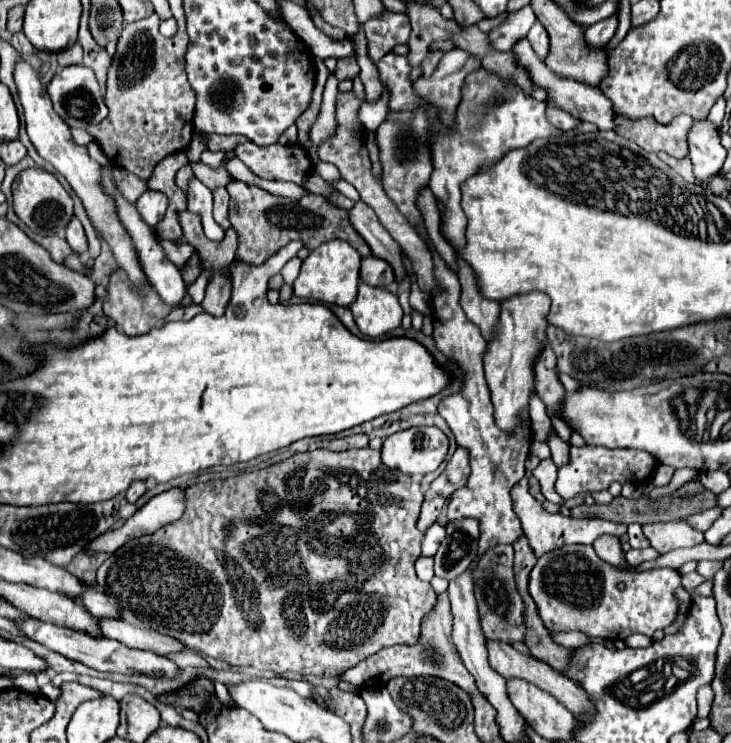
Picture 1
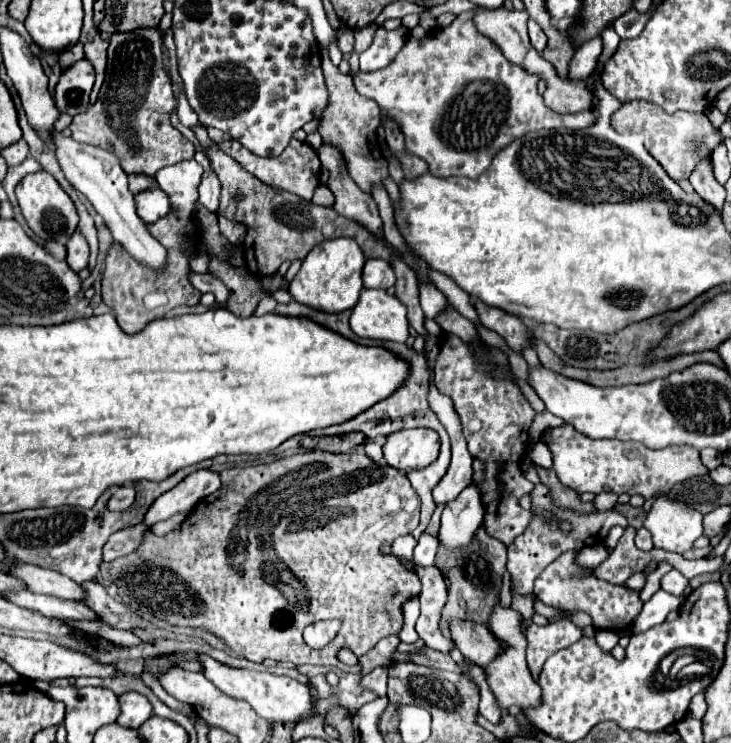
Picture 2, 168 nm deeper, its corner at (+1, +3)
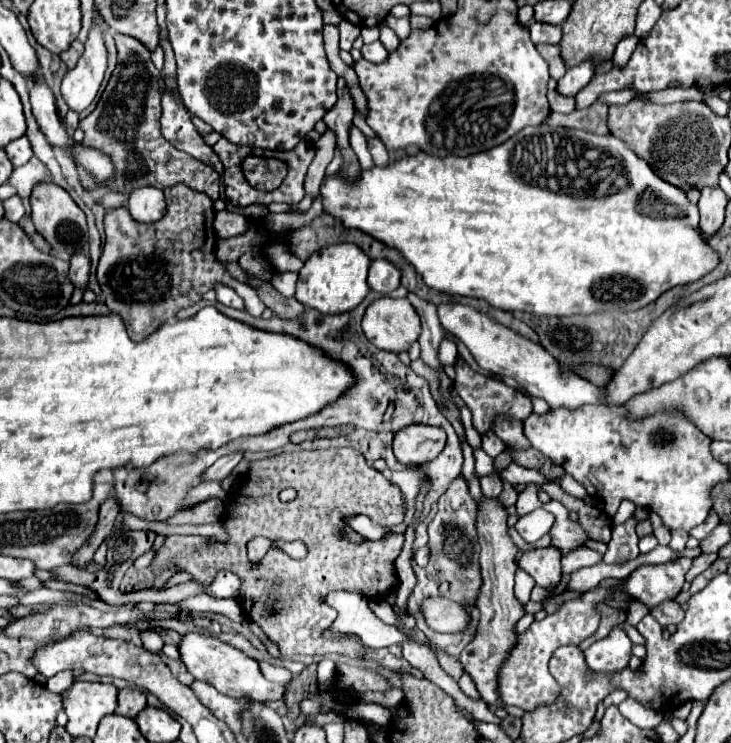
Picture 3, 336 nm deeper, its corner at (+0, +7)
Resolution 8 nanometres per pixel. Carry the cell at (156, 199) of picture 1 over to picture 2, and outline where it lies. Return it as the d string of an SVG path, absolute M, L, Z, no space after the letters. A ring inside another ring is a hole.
M158 186L138 192L134 196L134 202L138 208L138 216L142 216L142 220L146 220L146 224L154 224L156 220L164 218L170 212L170 200L168 200L166 192L162 192Z

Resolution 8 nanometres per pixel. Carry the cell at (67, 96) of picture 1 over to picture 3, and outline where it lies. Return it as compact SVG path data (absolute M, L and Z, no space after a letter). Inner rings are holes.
M97 14L97 24L93 26L87 42L85 52L79 58L77 66L69 70L61 84L61 94L67 106L75 112L83 112L95 98L103 74L107 68L107 50L103 44L103 32L107 30L107 24L103 24L101 16Z

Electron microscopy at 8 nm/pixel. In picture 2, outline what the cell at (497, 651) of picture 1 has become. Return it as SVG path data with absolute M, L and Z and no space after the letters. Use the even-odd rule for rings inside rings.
M450 620L450 634L456 648L478 666L490 664L502 652L502 642L498 642L482 624L474 624L470 620Z

